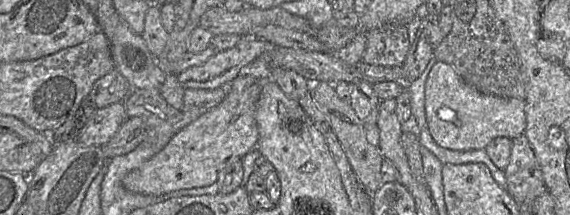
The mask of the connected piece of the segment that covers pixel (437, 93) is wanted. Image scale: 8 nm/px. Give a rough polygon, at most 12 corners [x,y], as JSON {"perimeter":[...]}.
{"perimeter":[[437,61],[434,141],[459,151],[525,133],[525,100],[484,94]]}

